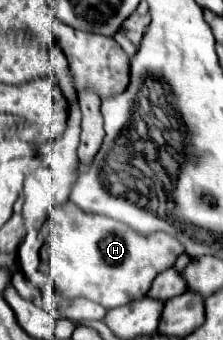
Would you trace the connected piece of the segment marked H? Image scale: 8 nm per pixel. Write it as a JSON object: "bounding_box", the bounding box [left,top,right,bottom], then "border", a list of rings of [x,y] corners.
{"bounding_box":[18,200,184,310],"border":[[[70,200],[48,212],[48,222],[40,238],[42,248],[36,248],[36,254],[30,246],[18,246],[22,272],[32,282],[52,282],[58,294],[66,298],[88,298],[106,310],[144,298],[152,280],[172,268],[176,256],[184,252],[182,246],[164,232],[142,236],[122,222],[88,214]]]}

